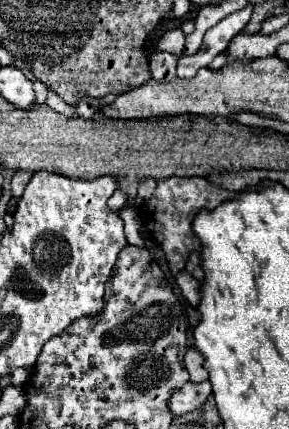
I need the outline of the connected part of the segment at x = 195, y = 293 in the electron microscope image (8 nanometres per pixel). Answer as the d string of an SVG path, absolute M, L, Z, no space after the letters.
M183 271L183 273L179 273L177 277L175 277L175 281L177 281L177 285L181 287L181 291L183 291L183 295L189 299L189 303L195 307L195 305L199 305L199 301L201 301L201 291L199 291L199 281L197 279L193 279L187 271Z

